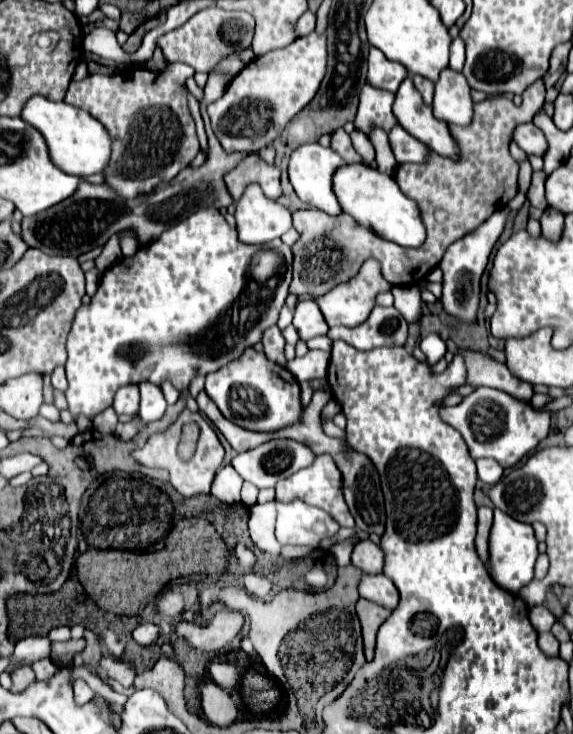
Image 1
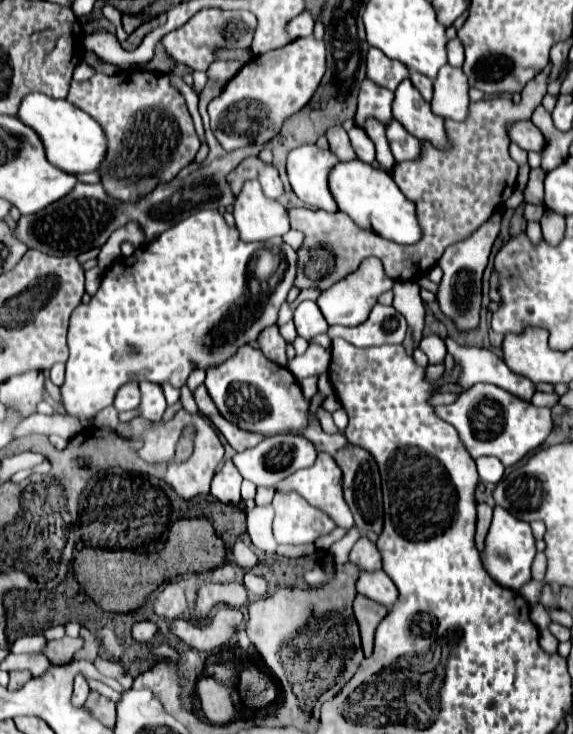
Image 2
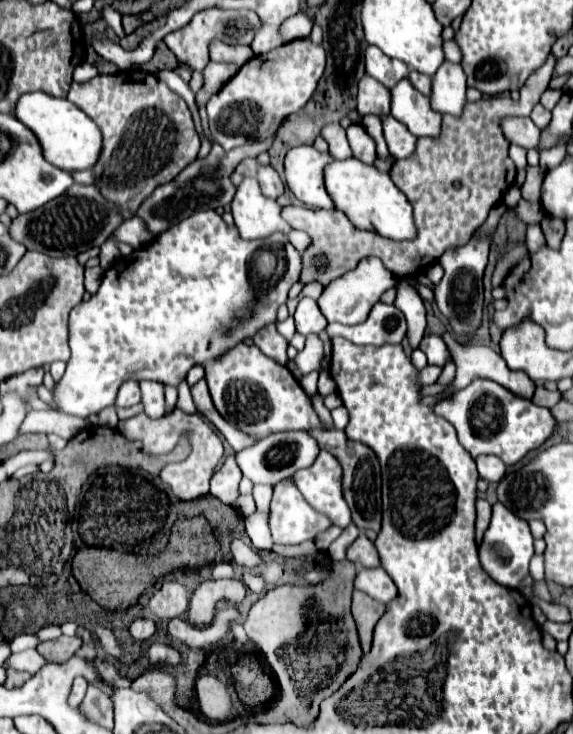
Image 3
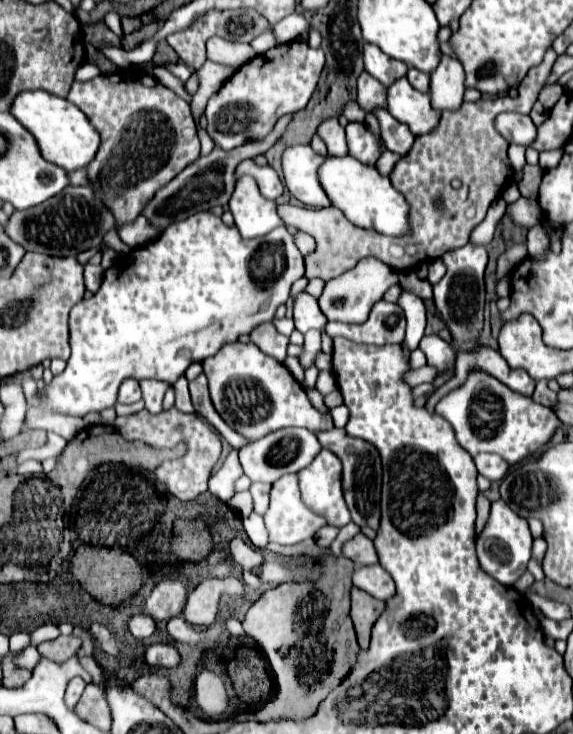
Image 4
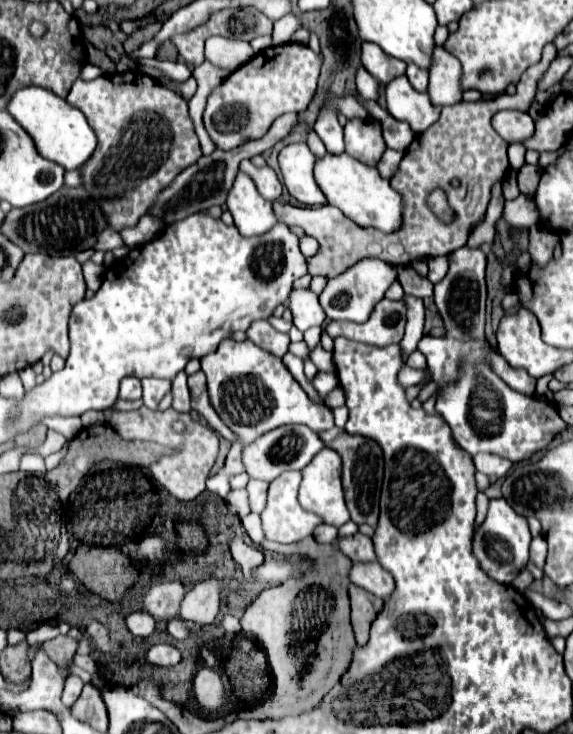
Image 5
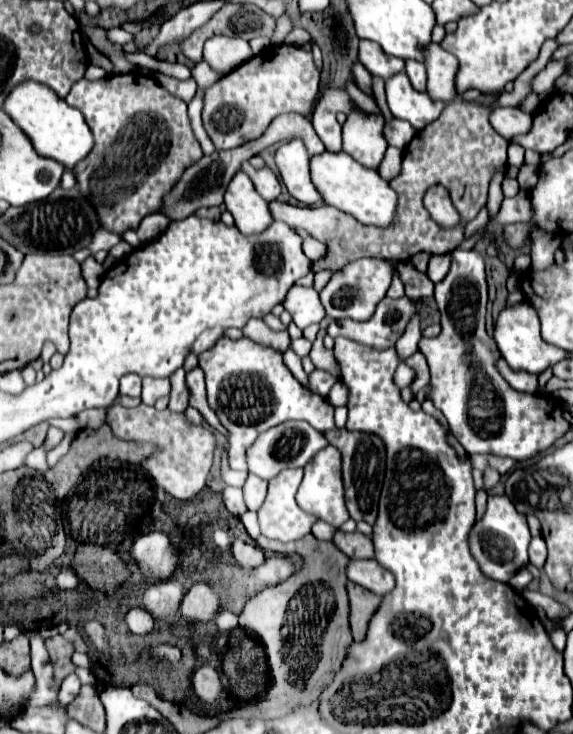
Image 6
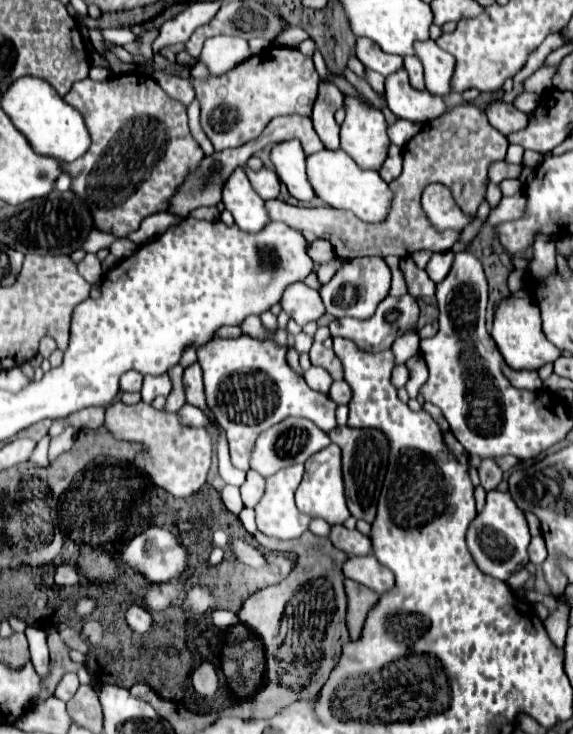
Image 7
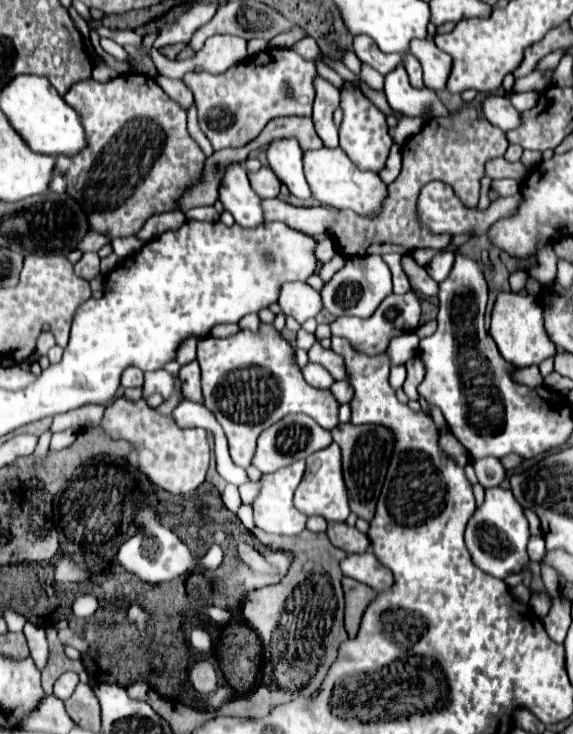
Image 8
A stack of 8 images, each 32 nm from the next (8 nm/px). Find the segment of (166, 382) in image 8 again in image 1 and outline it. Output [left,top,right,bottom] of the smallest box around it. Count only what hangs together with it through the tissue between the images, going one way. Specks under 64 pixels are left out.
[138,384,166,424]

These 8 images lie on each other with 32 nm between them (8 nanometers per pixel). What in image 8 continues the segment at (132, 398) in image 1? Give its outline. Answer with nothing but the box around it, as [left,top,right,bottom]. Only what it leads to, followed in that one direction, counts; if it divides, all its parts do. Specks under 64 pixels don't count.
[122,366,144,388]

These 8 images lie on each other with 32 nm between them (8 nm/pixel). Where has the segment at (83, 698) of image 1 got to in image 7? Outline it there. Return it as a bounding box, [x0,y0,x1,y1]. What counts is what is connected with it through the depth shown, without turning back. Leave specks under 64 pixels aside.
[54,672,80,702]

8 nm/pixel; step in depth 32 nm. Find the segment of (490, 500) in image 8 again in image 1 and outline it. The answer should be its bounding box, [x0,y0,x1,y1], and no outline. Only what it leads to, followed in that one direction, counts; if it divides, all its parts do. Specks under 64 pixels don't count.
[488,508,538,592]

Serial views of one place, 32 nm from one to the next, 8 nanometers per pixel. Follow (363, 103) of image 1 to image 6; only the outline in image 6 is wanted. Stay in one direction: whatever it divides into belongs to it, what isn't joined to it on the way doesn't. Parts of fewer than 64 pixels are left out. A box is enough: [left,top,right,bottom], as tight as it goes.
[354,62,372,92]

